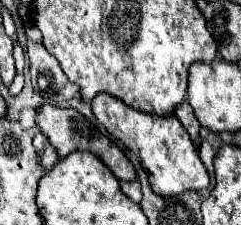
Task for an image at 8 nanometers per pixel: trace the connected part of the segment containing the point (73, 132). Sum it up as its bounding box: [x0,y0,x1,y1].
[36,104,136,180]

